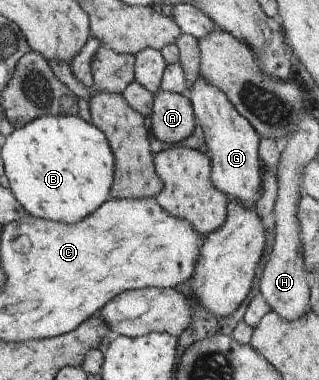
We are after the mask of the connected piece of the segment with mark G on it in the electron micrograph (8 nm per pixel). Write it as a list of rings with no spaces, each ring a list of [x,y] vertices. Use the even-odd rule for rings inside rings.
[[[200,76],[189,92],[189,100],[192,102],[197,123],[202,126],[205,133],[206,144],[208,145],[207,155],[211,161],[211,182],[220,192],[226,195],[229,200],[237,201],[244,207],[254,208],[263,192],[263,178],[260,175],[260,154],[259,144],[262,139],[256,130],[243,118],[236,108],[228,101],[226,94],[219,89],[208,85]]]

